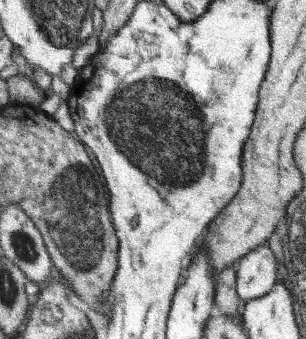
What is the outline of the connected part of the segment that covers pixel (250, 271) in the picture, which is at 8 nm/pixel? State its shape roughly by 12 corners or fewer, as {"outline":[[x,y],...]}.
{"outline":[[265,245],[236,264],[244,303],[277,286],[279,262]]}

